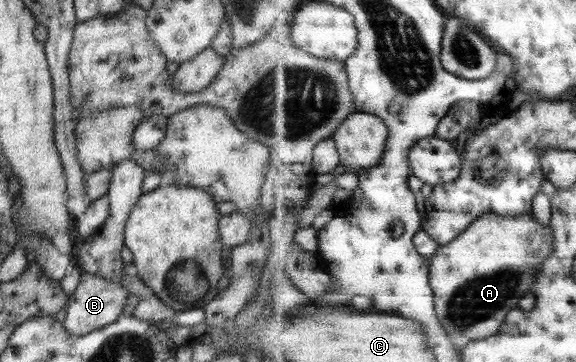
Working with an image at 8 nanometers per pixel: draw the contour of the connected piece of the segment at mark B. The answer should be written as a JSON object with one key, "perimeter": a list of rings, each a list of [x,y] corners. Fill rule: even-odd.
{"perimeter":[[[81,271],[79,282],[72,294],[69,295],[65,308],[66,315],[64,316],[62,325],[69,333],[69,336],[77,338],[85,336],[88,332],[100,329],[102,326],[113,322],[121,315],[128,295],[128,292],[120,284],[112,283],[105,277]]]}

